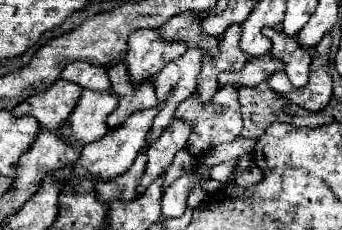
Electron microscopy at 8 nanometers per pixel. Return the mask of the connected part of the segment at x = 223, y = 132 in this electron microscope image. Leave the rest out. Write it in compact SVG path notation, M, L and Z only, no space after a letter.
M220 88L220 92L214 94L210 102L198 100L198 94L192 94L188 100L184 100L176 108L176 118L192 122L192 134L188 138L188 152L202 158L206 152L216 148L222 142L232 142L238 138L242 130L242 114L240 114L240 102L238 102L238 88Z

